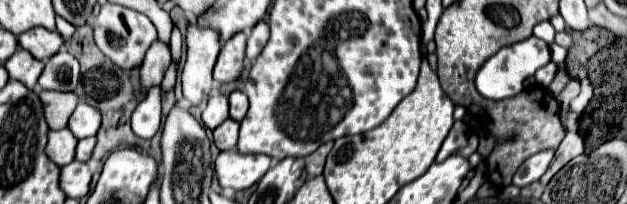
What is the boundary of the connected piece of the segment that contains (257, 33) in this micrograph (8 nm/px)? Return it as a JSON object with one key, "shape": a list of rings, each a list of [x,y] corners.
{"shape":[[[260,21],[254,29],[252,29],[252,35],[248,37],[248,47],[246,47],[246,55],[248,59],[256,59],[256,55],[260,55],[260,51],[264,49],[264,45],[268,43],[268,37],[270,37],[270,29],[268,29],[268,23],[266,21]]]}

